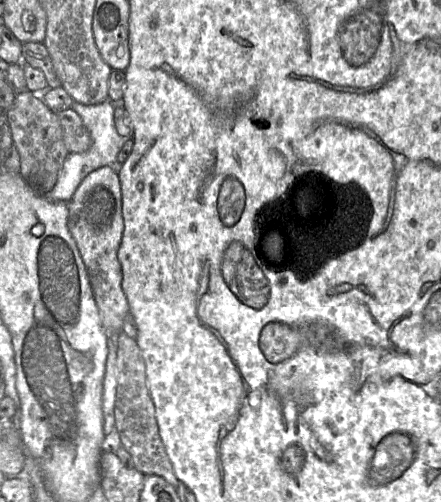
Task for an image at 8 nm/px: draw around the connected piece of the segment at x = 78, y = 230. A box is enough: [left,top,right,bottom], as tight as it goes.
[67,166,129,332]

